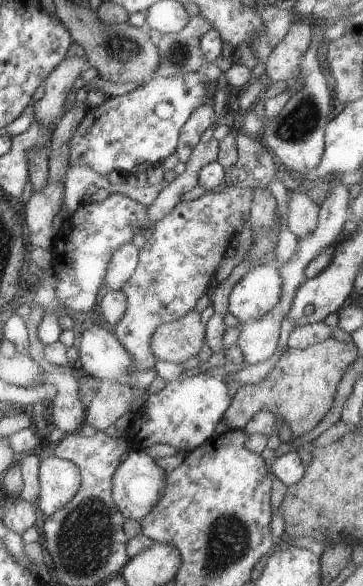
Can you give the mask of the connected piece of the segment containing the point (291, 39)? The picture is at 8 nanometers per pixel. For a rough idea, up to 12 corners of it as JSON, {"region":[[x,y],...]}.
{"region":[[300,19],[265,61],[271,83],[296,79],[310,46],[311,27]]}

